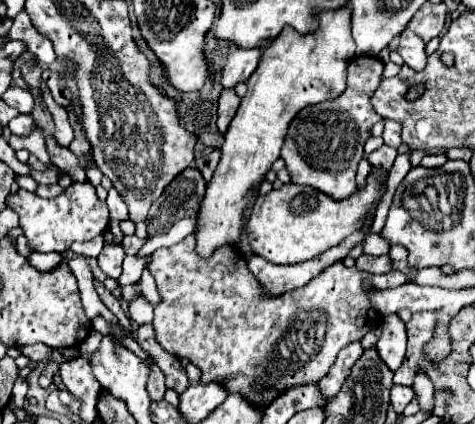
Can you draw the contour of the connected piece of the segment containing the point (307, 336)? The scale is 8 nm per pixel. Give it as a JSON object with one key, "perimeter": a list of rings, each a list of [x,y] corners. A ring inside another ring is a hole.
{"perimeter":[[[196,232],[186,236],[182,242],[158,248],[148,264],[150,274],[156,280],[162,302],[154,308],[154,330],[158,344],[174,354],[176,358],[188,358],[202,370],[202,382],[224,382],[230,392],[242,392],[258,406],[268,406],[274,392],[284,392],[288,386],[322,380],[336,360],[342,346],[362,336],[372,328],[372,304],[368,294],[362,290],[362,282],[370,280],[376,288],[394,288],[410,278],[398,270],[390,270],[382,276],[364,274],[356,266],[346,268],[342,262],[334,262],[324,268],[306,286],[284,292],[280,296],[268,296],[262,292],[258,278],[248,270],[246,260],[232,244],[218,246],[212,256],[200,256],[196,252]]]}

